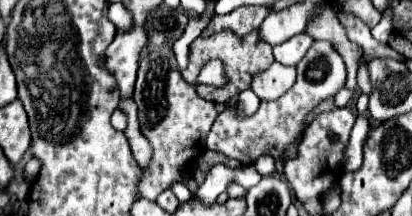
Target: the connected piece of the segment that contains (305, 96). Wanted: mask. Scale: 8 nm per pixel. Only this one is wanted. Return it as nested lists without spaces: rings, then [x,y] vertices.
[[[316,40],[306,56],[296,66],[298,78],[296,84],[278,100],[260,102],[260,108],[250,118],[238,118],[234,108],[228,106],[222,110],[206,138],[206,148],[222,152],[228,158],[238,160],[244,166],[252,166],[262,154],[270,154],[276,160],[276,172],[282,176],[284,166],[288,162],[286,150],[290,144],[302,140],[302,130],[306,128],[306,116],[320,106],[320,102],[338,94],[338,90],[346,84],[346,64],[342,56],[334,50],[334,46],[326,40]]]

